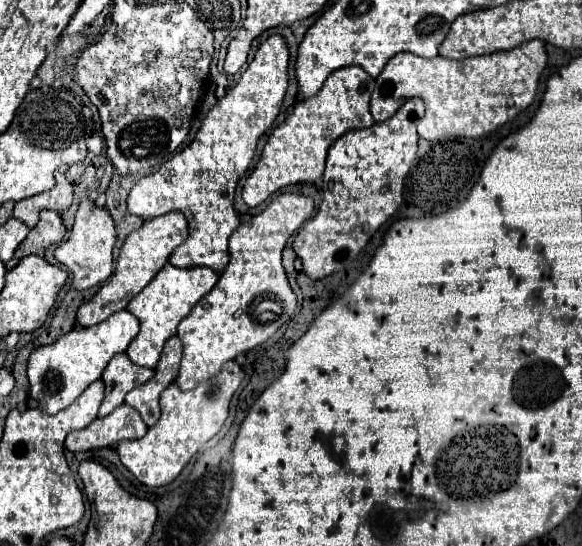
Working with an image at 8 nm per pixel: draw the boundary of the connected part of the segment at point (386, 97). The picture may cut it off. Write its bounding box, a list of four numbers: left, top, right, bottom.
[371,39,545,141]

